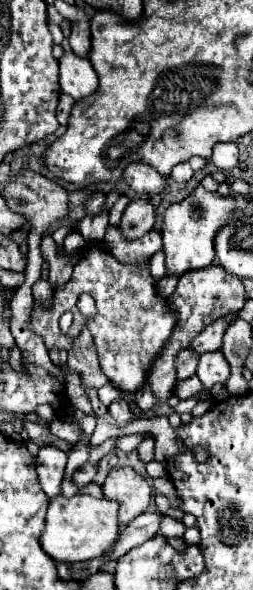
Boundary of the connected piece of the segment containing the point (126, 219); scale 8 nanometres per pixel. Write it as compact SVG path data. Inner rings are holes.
M150 200L130 202L126 206L126 210L122 214L122 222L120 222L122 238L136 240L136 238L144 236L146 232L150 232L154 226L154 214L156 214L156 208L152 206Z

